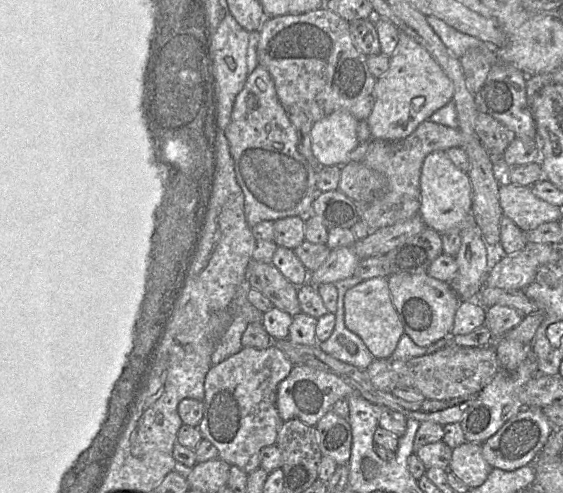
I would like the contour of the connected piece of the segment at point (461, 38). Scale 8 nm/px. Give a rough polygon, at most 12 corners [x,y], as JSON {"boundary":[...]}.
{"boundary":[[435,16],[426,19],[450,53],[459,59],[485,44]]}

